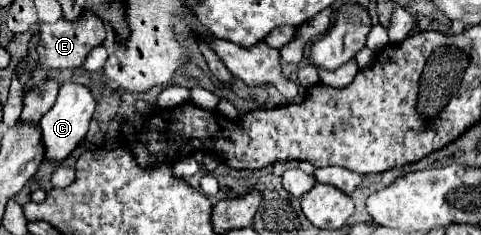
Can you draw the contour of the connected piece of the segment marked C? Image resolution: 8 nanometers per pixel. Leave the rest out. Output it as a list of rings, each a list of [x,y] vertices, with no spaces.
[[[64,83],[58,91],[58,99],[54,107],[40,119],[42,129],[42,143],[44,143],[44,159],[46,161],[62,161],[72,155],[72,151],[82,143],[82,139],[88,133],[88,123],[92,119],[96,101],[88,87],[76,85],[76,83]]]

